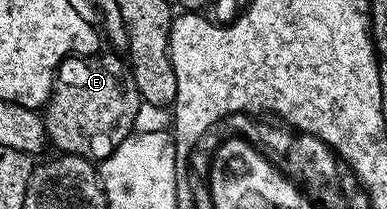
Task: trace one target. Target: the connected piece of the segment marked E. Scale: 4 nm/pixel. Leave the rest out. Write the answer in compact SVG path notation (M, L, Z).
M101 51L95 55L65 57L56 69L52 94L42 110L51 148L64 155L86 157L99 163L132 136L141 104L123 56Z

